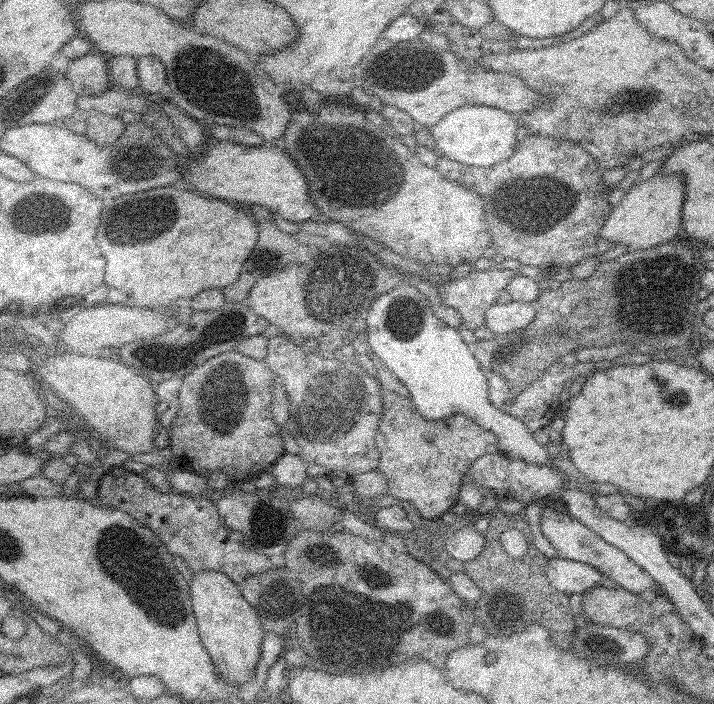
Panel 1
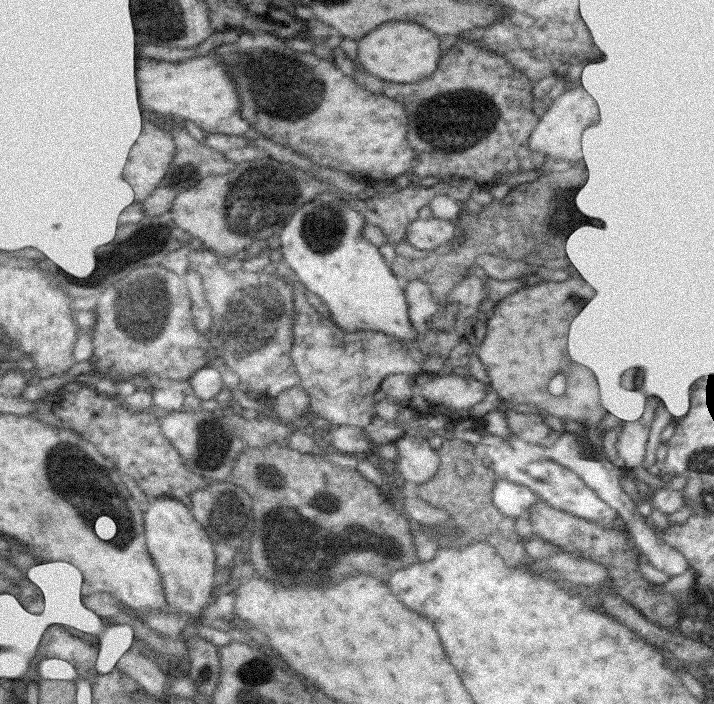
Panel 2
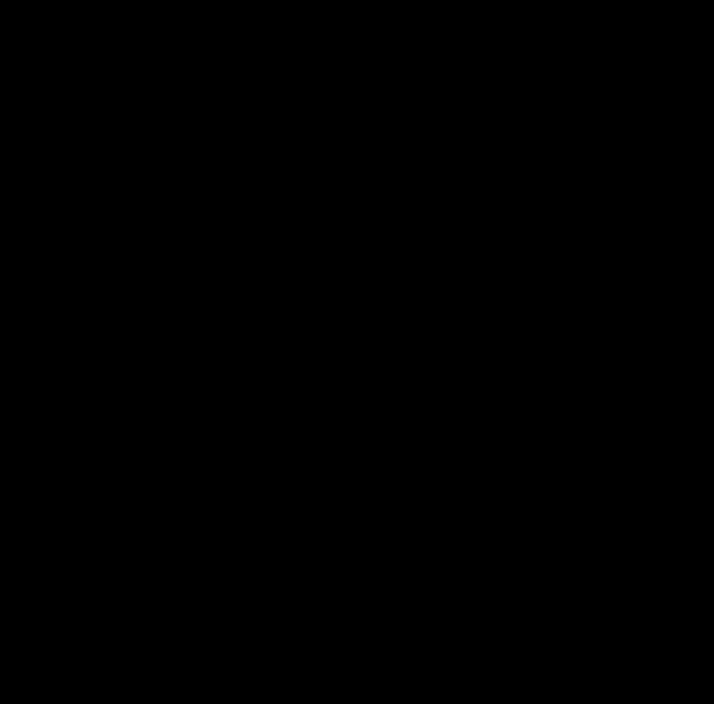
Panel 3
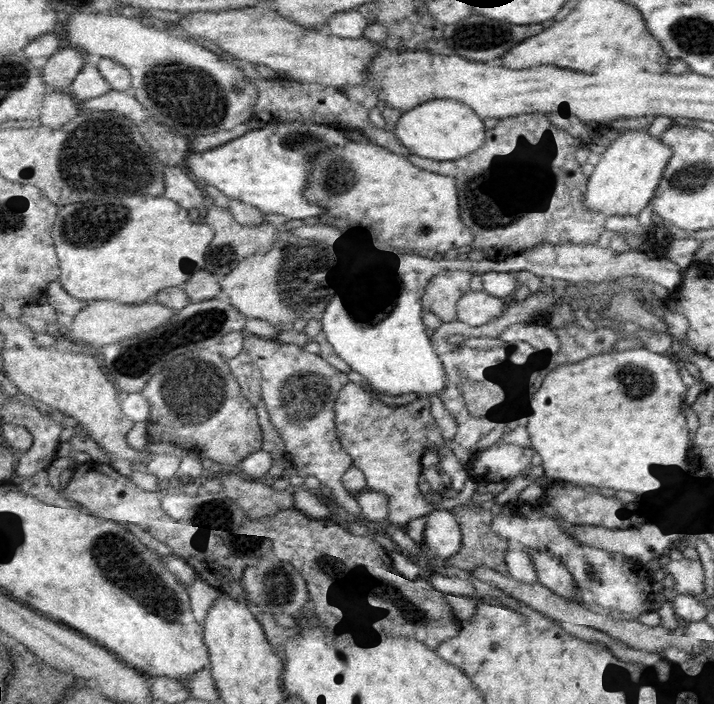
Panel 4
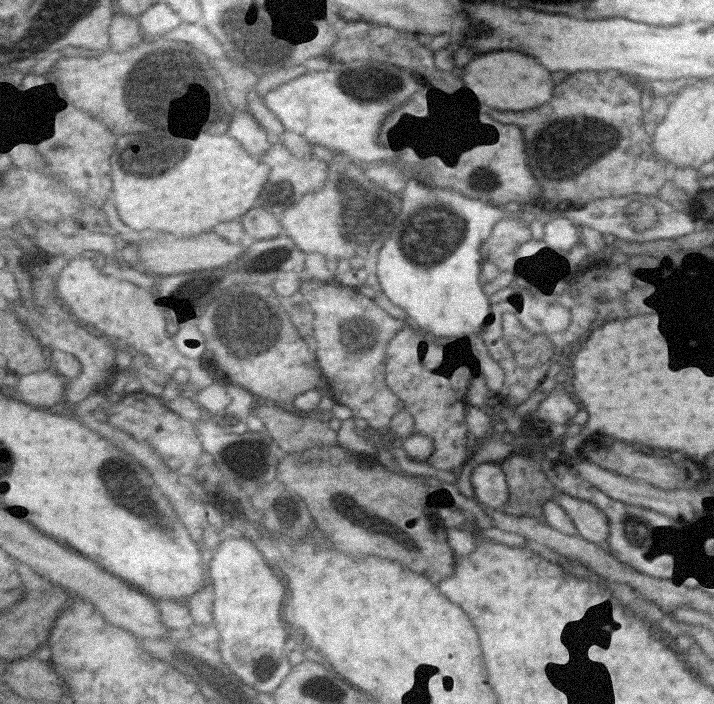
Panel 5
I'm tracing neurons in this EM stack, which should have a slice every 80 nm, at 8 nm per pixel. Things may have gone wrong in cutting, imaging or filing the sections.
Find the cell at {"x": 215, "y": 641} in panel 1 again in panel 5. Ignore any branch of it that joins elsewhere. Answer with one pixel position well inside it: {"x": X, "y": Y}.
{"x": 248, "y": 609}

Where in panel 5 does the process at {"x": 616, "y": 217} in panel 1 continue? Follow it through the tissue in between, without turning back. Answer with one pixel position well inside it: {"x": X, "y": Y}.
{"x": 698, "y": 119}

